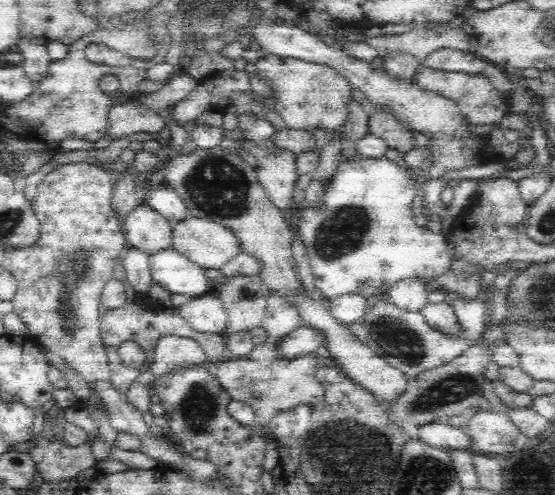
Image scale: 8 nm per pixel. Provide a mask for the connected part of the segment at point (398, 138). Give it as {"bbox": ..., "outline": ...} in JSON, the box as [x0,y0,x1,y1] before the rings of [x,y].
{"bbox":[368,110,414,154],"outline":[[[381,110],[369,115],[368,133],[380,138],[387,148],[401,150],[403,154],[414,149],[413,132],[392,118],[390,110]]]}

